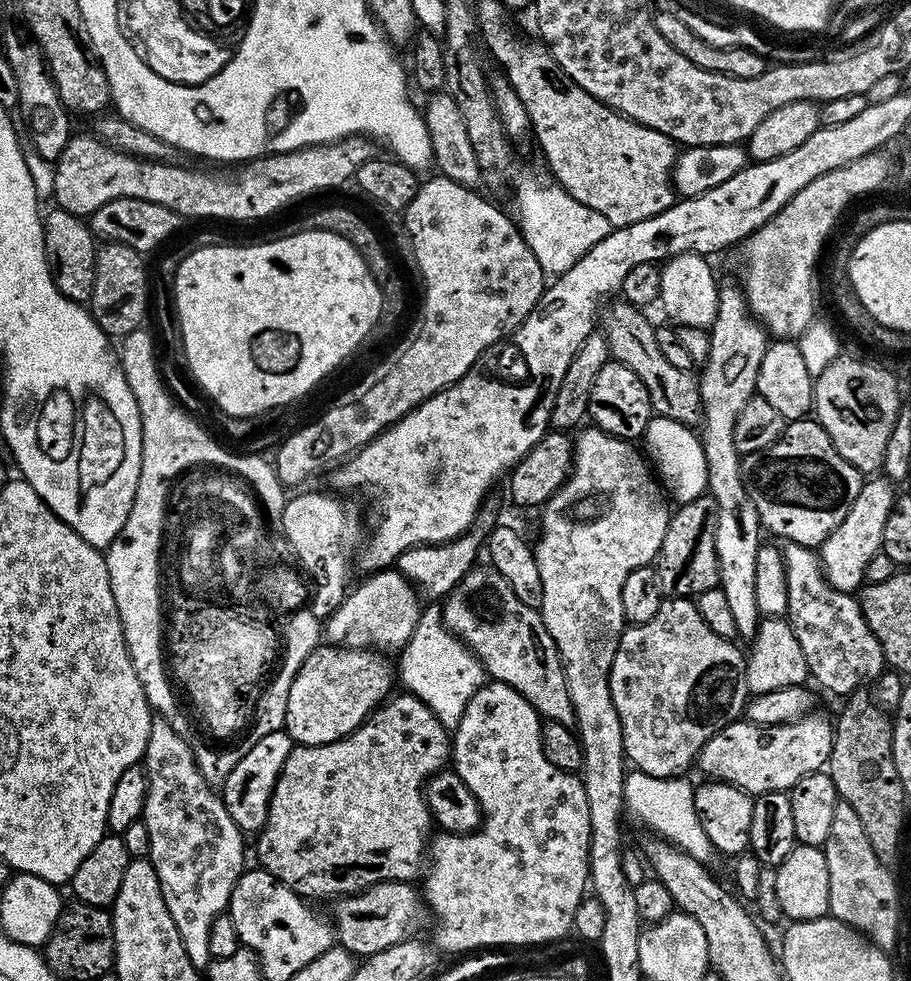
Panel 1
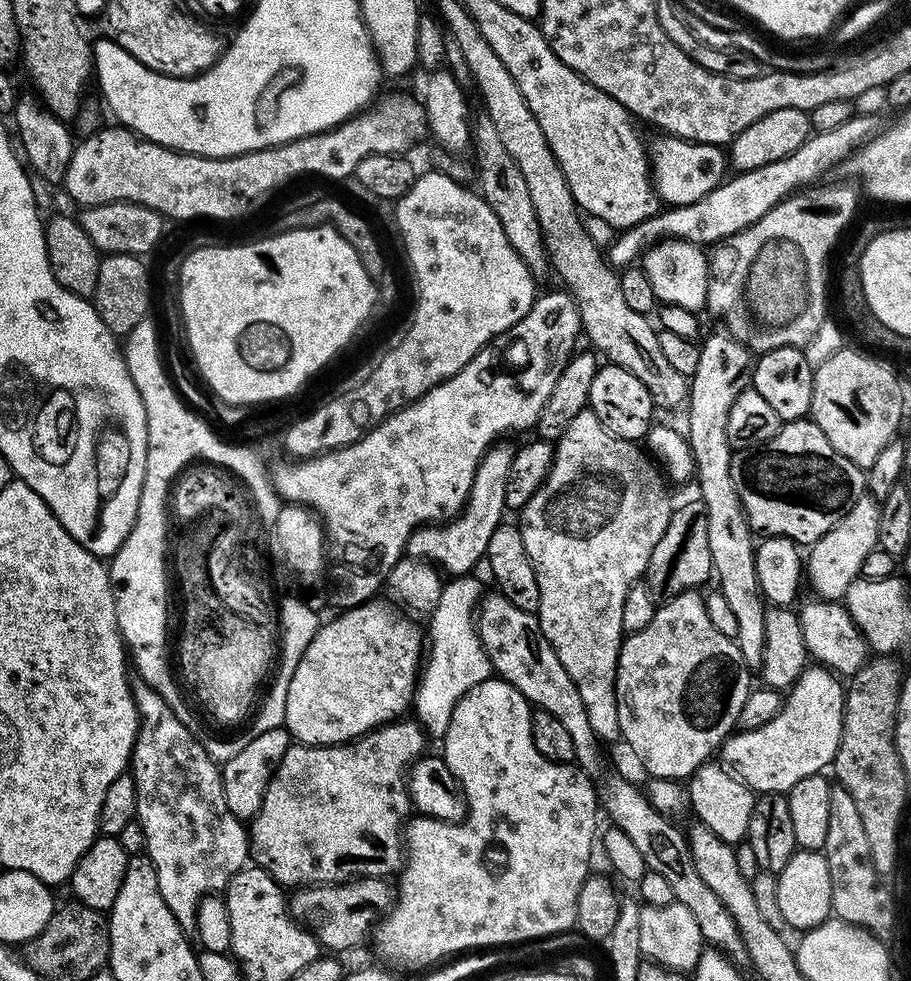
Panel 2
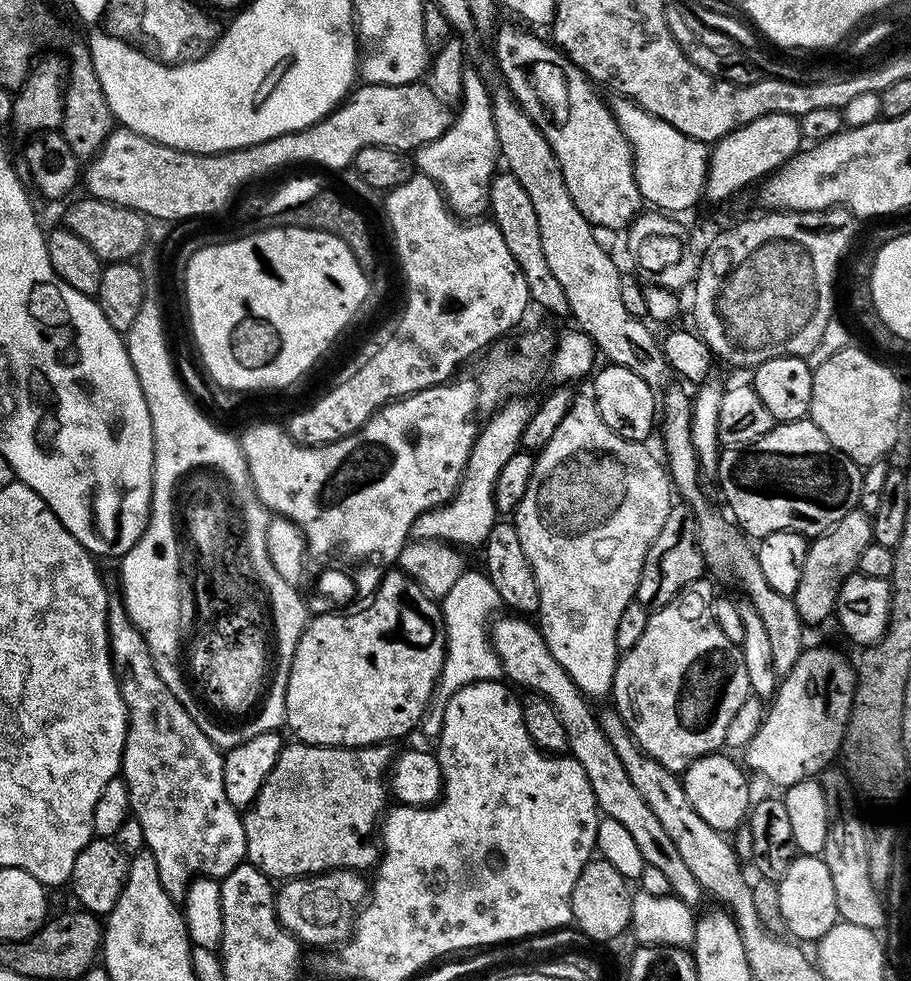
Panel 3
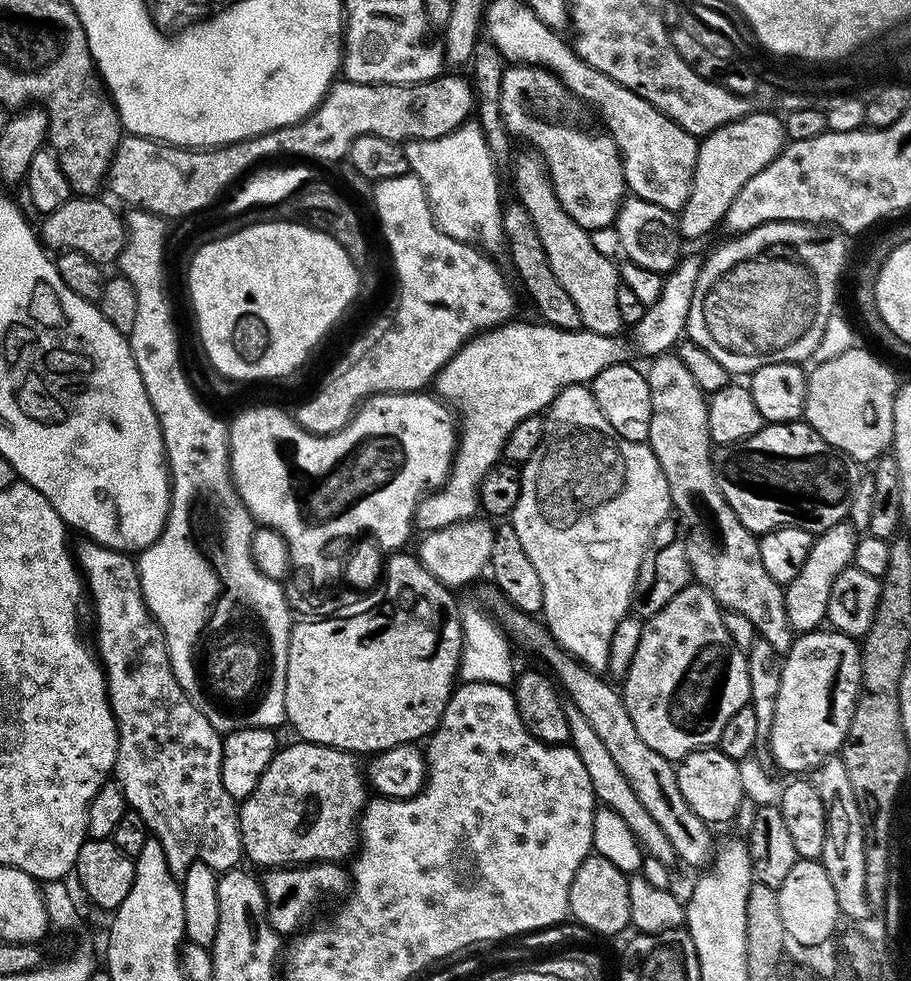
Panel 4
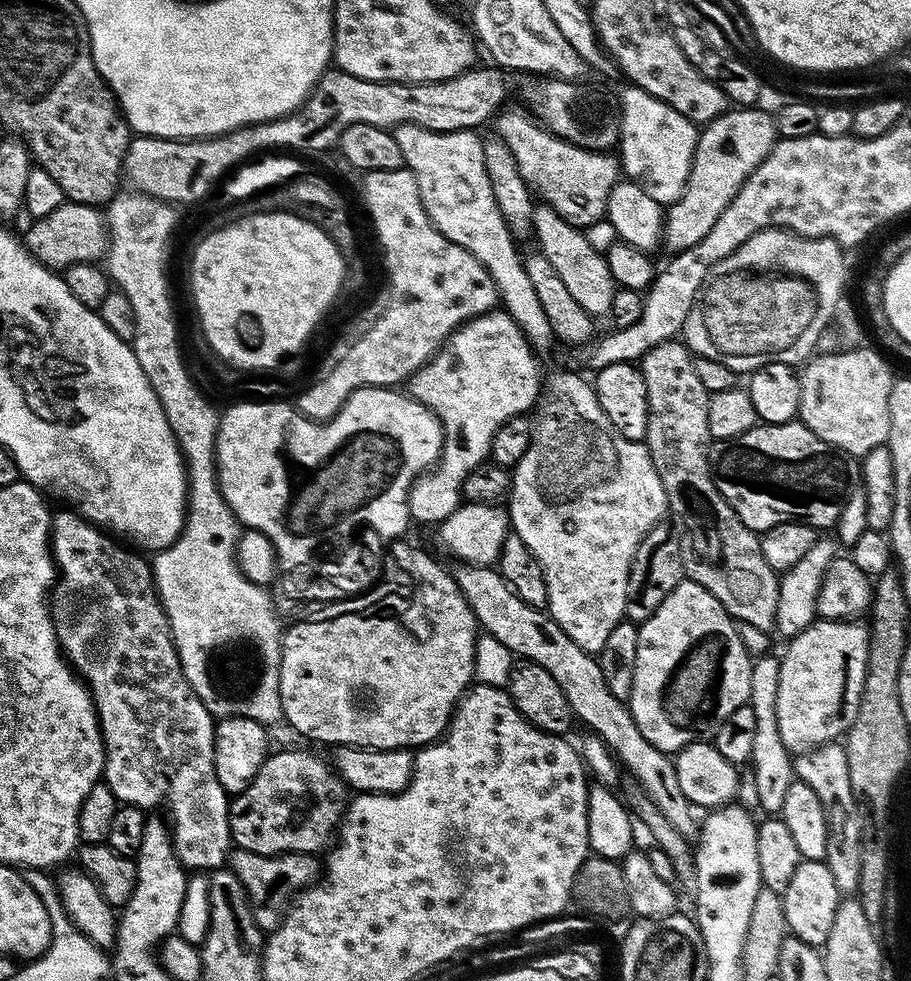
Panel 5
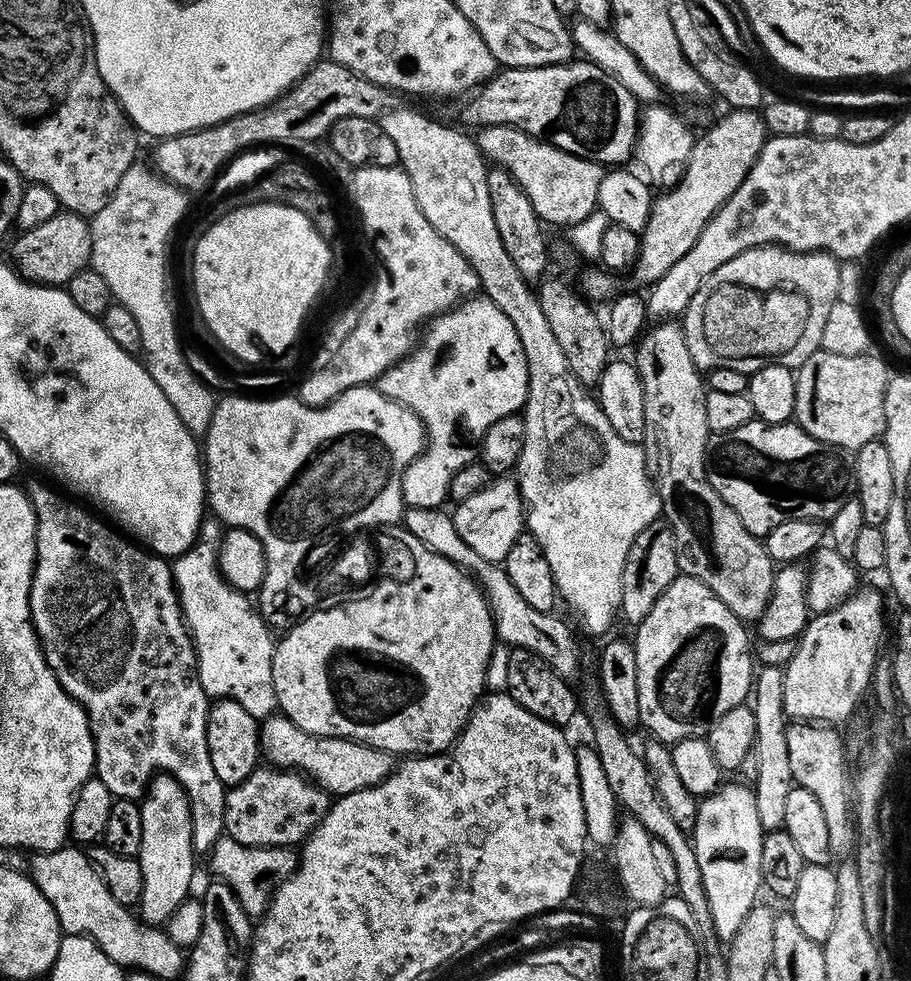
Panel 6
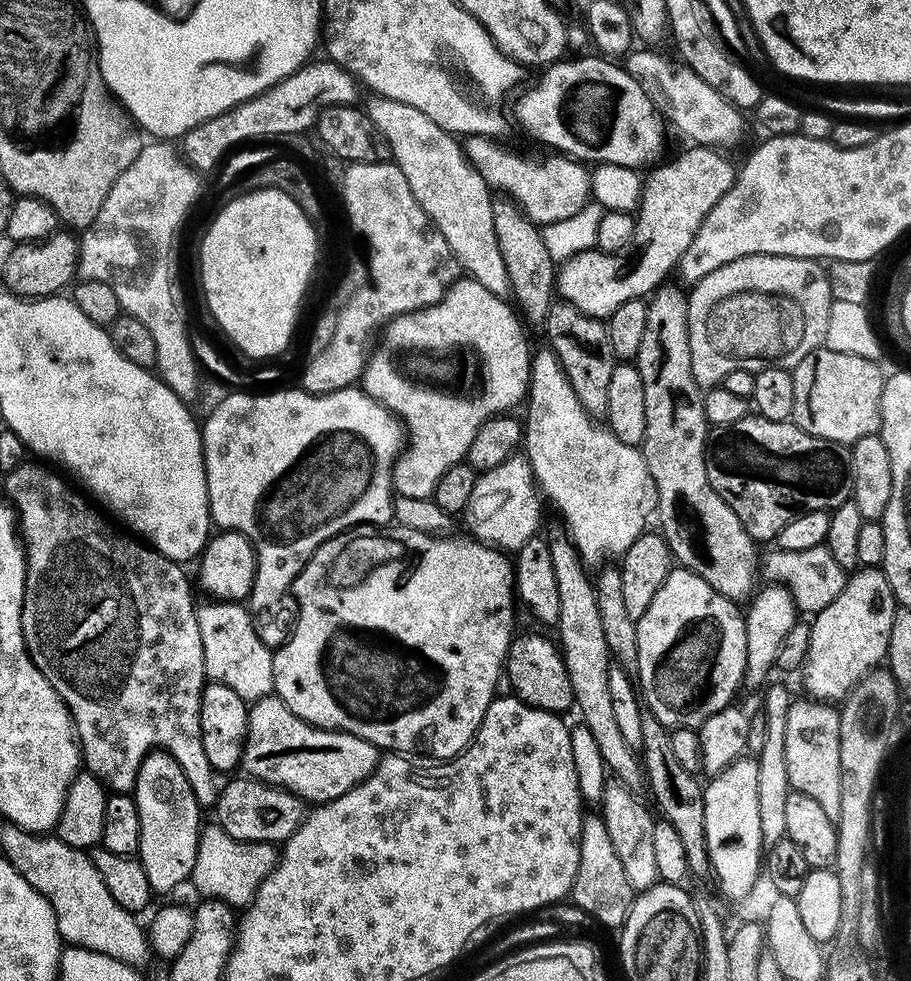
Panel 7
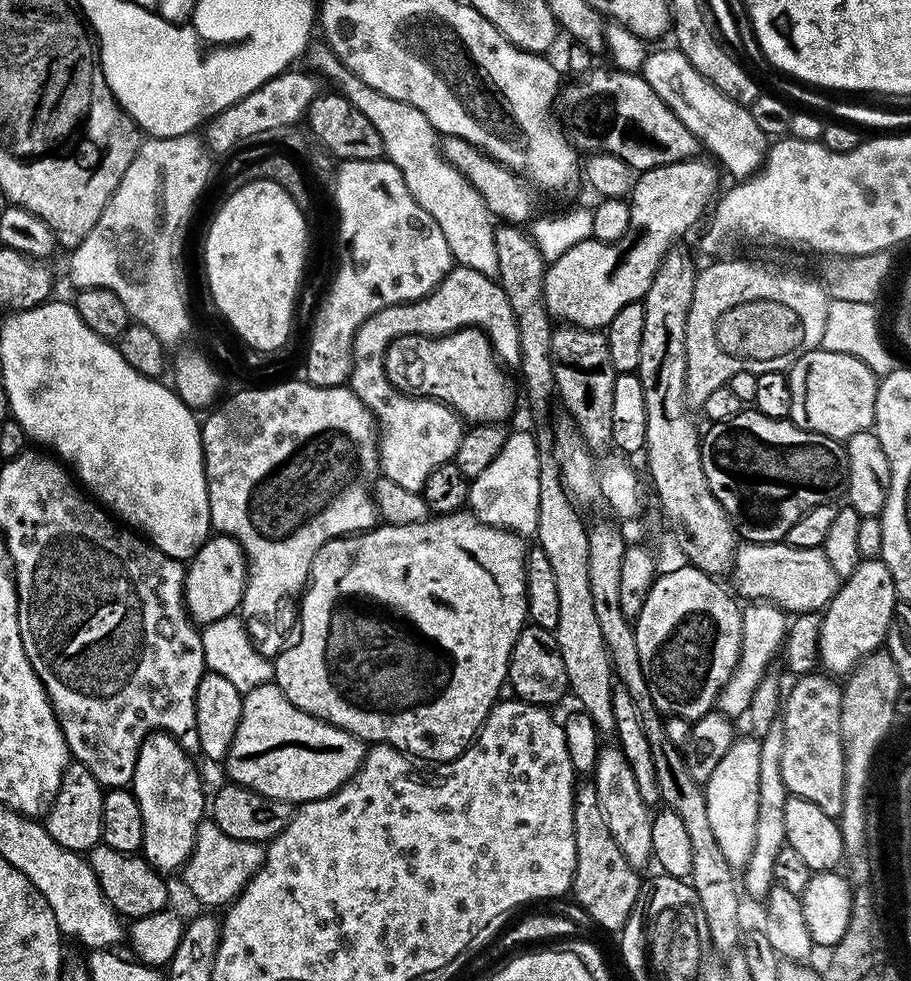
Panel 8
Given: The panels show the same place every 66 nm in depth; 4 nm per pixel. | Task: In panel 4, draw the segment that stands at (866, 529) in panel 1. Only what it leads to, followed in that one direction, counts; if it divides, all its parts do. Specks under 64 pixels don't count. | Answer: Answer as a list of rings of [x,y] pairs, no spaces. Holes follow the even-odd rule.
[[[847,522],[835,524],[830,530],[819,533],[819,535],[813,539],[812,549],[806,558],[806,566],[802,566],[798,578],[794,578],[784,588],[784,605],[786,606],[788,622],[797,633],[819,629],[819,624],[821,623],[823,625],[825,623],[828,615],[828,599],[830,598],[830,590],[834,586],[834,578],[838,578],[838,574],[842,574],[842,570],[851,565],[857,539],[857,533],[854,531],[852,525]]]

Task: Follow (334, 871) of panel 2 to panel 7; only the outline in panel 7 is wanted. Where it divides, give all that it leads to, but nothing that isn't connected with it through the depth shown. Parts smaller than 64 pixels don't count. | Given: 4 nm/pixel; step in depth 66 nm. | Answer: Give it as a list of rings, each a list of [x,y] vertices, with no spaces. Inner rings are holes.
[[[240,774],[232,779],[236,778],[237,780],[230,781],[225,788],[223,785],[219,789],[214,805],[215,823],[219,824],[222,830],[226,830],[226,834],[230,834],[230,838],[238,838],[242,842],[279,845],[281,842],[288,840],[290,834],[294,834],[294,830],[298,830],[298,826],[304,821],[306,815],[305,801],[293,792],[289,792],[287,788],[276,788],[273,784],[267,784],[264,780],[253,780],[247,774]]]

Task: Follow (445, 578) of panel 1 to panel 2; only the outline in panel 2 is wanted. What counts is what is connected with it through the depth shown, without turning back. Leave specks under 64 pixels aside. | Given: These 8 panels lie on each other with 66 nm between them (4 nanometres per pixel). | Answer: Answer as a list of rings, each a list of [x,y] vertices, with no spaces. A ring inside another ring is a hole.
[[[497,442],[481,458],[478,470],[474,474],[472,489],[464,509],[452,520],[439,526],[421,526],[410,534],[404,552],[413,560],[426,560],[437,569],[443,570],[449,577],[467,576],[476,563],[483,561],[488,554],[490,538],[494,530],[505,519],[506,478],[510,475],[510,462],[513,445]]]

